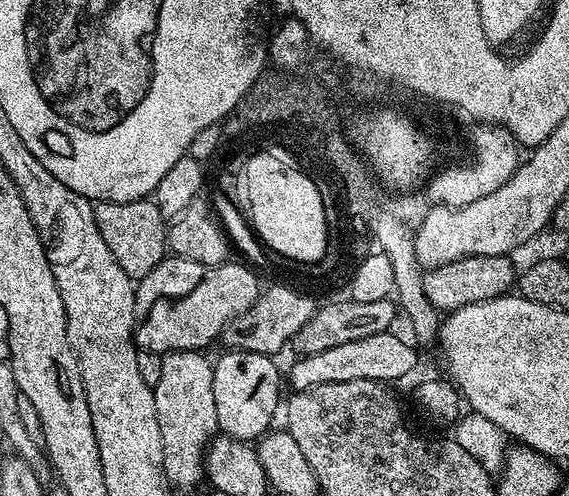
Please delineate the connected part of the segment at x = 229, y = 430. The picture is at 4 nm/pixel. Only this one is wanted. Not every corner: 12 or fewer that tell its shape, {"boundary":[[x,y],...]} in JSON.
{"boundary":[[231,348],[213,362],[219,430],[254,443],[280,409],[269,354]]}

